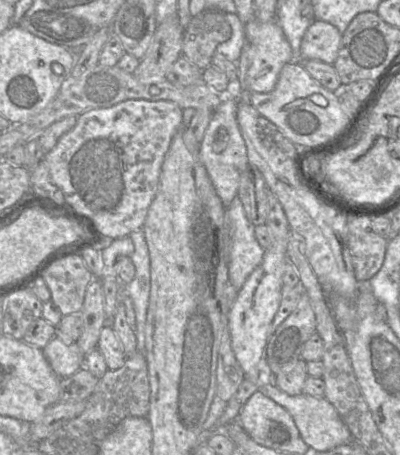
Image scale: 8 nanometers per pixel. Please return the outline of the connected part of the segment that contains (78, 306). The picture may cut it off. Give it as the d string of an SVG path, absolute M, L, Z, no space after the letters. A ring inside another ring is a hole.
M73 254L56 259L46 267L41 277L50 290L51 301L63 316L81 311L93 274L80 255Z

